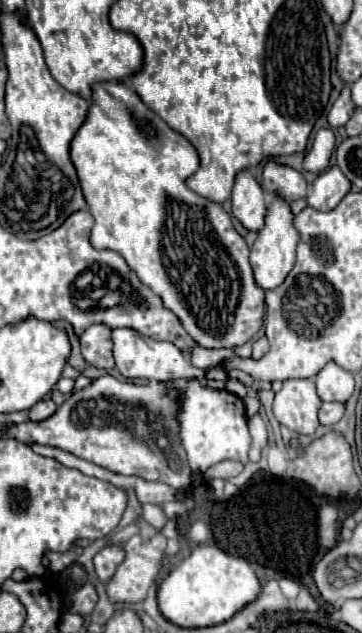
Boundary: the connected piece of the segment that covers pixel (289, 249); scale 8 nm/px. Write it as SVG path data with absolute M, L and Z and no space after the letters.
M276 194L266 210L266 224L258 232L258 238L250 252L250 264L252 264L258 286L262 286L264 290L270 290L284 282L284 278L288 276L288 272L294 266L294 254L296 254L298 240L300 240L300 234L294 226L294 214L292 214L290 202L286 202L282 196Z

